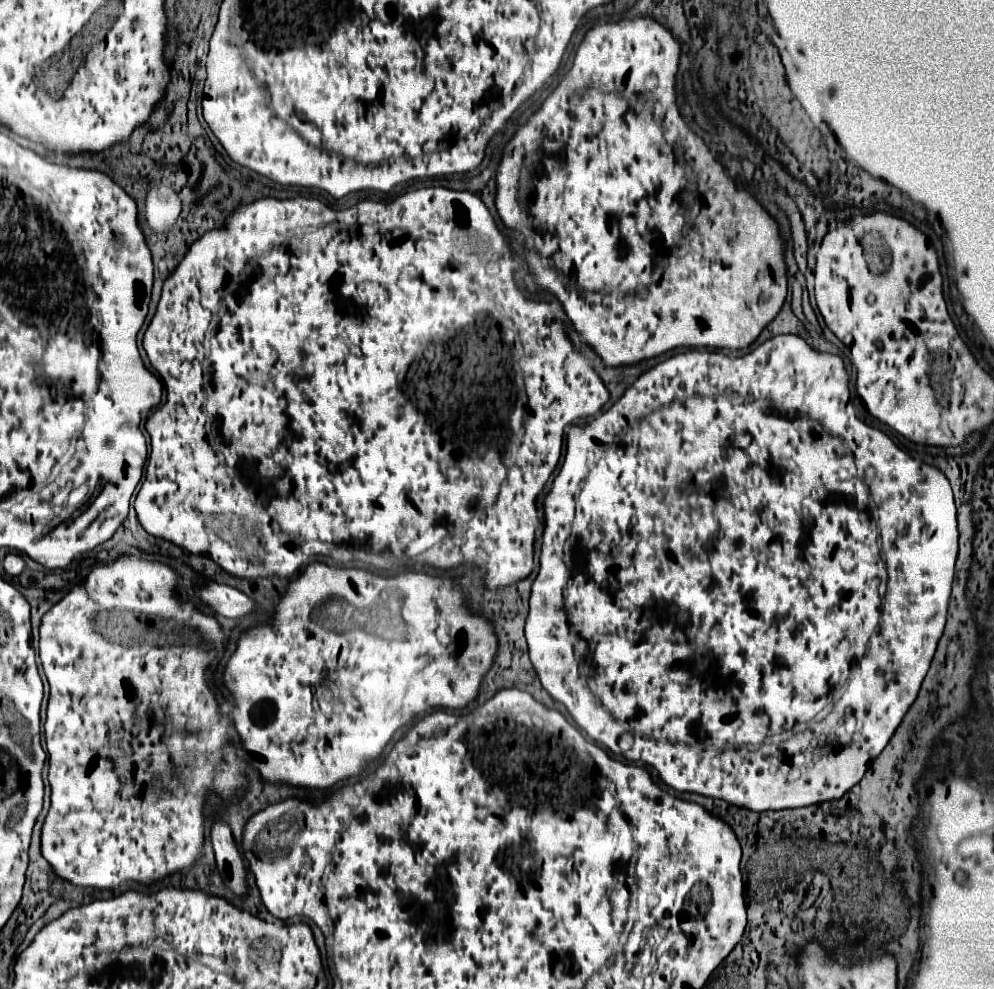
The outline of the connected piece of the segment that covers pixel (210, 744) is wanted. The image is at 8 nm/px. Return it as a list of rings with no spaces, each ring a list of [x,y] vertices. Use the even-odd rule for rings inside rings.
[[[119,557],[111,565],[103,565],[93,569],[81,585],[74,586],[67,595],[55,604],[41,620],[39,628],[39,659],[43,671],[47,675],[51,695],[47,705],[47,721],[45,721],[45,743],[49,753],[49,783],[51,783],[51,807],[45,817],[45,825],[41,831],[41,853],[51,863],[55,873],[61,879],[81,885],[81,887],[99,887],[111,889],[123,881],[139,881],[151,883],[163,879],[171,873],[185,873],[201,855],[203,855],[203,815],[201,807],[207,791],[221,795],[223,799],[233,799],[243,791],[241,771],[235,763],[235,755],[231,747],[223,747],[227,739],[227,723],[221,719],[221,709],[215,705],[215,697],[205,683],[205,669],[213,659],[223,655],[223,637],[221,627],[213,615],[205,615],[197,611],[185,597],[181,597],[175,589],[177,575],[171,567],[157,561],[145,561],[137,557]],[[191,761],[205,761],[211,769],[215,769],[215,779],[199,779],[199,797],[197,797],[197,779],[185,769]]]

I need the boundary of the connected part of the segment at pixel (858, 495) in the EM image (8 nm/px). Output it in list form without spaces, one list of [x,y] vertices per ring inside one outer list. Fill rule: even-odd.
[[[797,335],[771,337],[765,343],[761,343],[759,347],[755,347],[751,353],[741,355],[741,357],[727,357],[727,355],[717,353],[717,351],[679,353],[671,359],[657,363],[655,367],[651,367],[643,375],[639,375],[639,379],[621,395],[621,399],[617,403],[613,403],[613,407],[609,411],[605,411],[603,415],[599,415],[599,417],[595,417],[595,419],[591,419],[583,425],[571,427],[571,431],[567,435],[567,453],[565,453],[563,467],[561,467],[559,475],[555,477],[549,493],[543,497],[543,515],[545,515],[545,527],[543,527],[543,539],[541,539],[539,573],[537,573],[533,585],[531,585],[529,615],[527,615],[527,627],[525,627],[525,635],[527,635],[527,643],[529,643],[529,657],[531,657],[531,663],[537,671],[537,677],[541,679],[541,685],[545,687],[545,691],[555,701],[559,701],[567,707],[573,721],[593,741],[605,745],[615,755],[621,755],[627,761],[641,761],[641,763],[649,765],[665,785],[669,785],[677,791],[697,793],[697,795],[705,795],[705,797],[711,797],[711,799],[723,799],[723,801],[727,801],[735,807],[745,807],[749,811],[759,811],[759,813],[761,811],[779,811],[779,809],[789,809],[789,807],[791,809],[809,807],[809,805],[817,805],[817,803],[823,803],[823,801],[841,799],[853,785],[857,785],[861,781],[861,777],[865,775],[865,771],[869,769],[873,759],[885,749],[891,735],[899,727],[903,715],[907,713],[907,709],[915,701],[919,687],[921,687],[921,681],[927,675],[927,669],[929,669],[931,659],[935,655],[937,641],[941,639],[943,629],[945,629],[951,585],[953,585],[953,571],[955,571],[955,561],[957,561],[957,537],[959,537],[957,507],[955,507],[955,501],[953,501],[953,491],[951,491],[949,481],[945,479],[945,475],[939,469],[911,459],[885,433],[881,433],[879,429],[873,429],[873,427],[865,425],[863,421],[859,421],[855,417],[853,405],[849,403],[849,377],[847,377],[847,371],[845,371],[841,357],[831,355],[831,353],[819,353],[819,351],[811,349]],[[867,467],[875,469],[875,475],[877,475],[877,481],[879,481],[877,505],[871,497],[869,485],[865,483],[865,469]],[[873,643],[877,643],[877,655],[871,653]],[[831,701],[835,701],[835,715],[831,715],[831,727],[827,727],[827,731],[823,731],[823,735],[807,735],[807,739],[791,737],[789,741],[779,743],[779,745],[763,745],[769,735],[781,735],[785,731],[791,731],[797,723],[811,723],[817,713],[821,713],[827,705],[831,705]],[[625,733],[633,735],[631,749],[621,749],[621,745],[617,745],[617,739]],[[751,745],[755,745],[757,749],[749,751]]]

